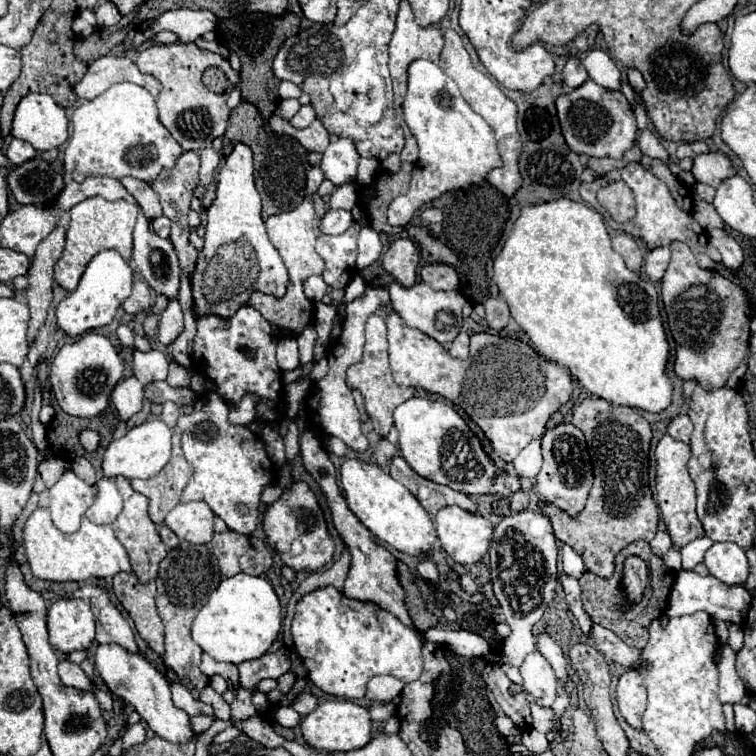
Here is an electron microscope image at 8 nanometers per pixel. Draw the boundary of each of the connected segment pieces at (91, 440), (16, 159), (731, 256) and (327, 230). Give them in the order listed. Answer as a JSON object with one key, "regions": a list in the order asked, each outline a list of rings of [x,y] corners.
{"regions":[[[[83,430],[83,432],[81,432],[81,444],[83,444],[83,448],[85,448],[87,452],[93,452],[93,450],[97,448],[97,444],[99,444],[97,432],[93,432],[93,430]]],[[[13,138],[13,140],[9,142],[5,154],[7,154],[7,158],[11,160],[11,164],[19,166],[19,164],[23,164],[23,162],[35,158],[35,156],[37,156],[37,150],[35,150],[29,142],[23,142],[23,140]]],[[[721,228],[719,230],[709,230],[707,236],[709,236],[709,244],[713,244],[723,256],[721,264],[727,270],[739,270],[741,264],[743,264],[743,250],[741,250],[741,246]]],[[[329,210],[321,218],[321,232],[323,234],[341,234],[353,224],[353,216],[347,210]]]]}

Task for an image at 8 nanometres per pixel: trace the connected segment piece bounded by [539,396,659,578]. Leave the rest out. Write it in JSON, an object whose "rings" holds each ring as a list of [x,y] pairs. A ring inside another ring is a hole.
{"rings":[[[585,398],[573,410],[573,424],[585,434],[593,460],[595,482],[585,510],[571,518],[555,506],[541,502],[541,510],[549,516],[555,536],[581,554],[585,568],[601,578],[611,578],[615,556],[635,540],[651,540],[657,532],[659,508],[649,490],[649,422],[629,406],[611,406],[603,398]]]}

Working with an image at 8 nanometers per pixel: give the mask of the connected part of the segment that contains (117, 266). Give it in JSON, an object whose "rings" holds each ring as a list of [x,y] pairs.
{"rings":[[[101,250],[91,258],[87,264],[79,286],[57,306],[57,322],[69,336],[79,336],[87,330],[105,326],[113,320],[117,308],[125,302],[125,298],[131,294],[133,284],[133,270],[131,266],[121,258],[117,250]]]}

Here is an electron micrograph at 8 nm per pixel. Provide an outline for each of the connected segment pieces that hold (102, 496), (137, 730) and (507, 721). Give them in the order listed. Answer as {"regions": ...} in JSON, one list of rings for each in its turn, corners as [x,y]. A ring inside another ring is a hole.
{"regions":[[[[101,478],[97,486],[99,486],[99,492],[97,492],[93,506],[87,510],[87,518],[93,524],[111,524],[117,518],[119,510],[123,508],[121,494],[115,482],[109,478]]],[[[133,724],[125,734],[123,734],[123,748],[127,750],[129,746],[135,746],[135,744],[143,744],[145,742],[145,730],[143,726],[139,724]]],[[[501,714],[499,718],[497,718],[497,730],[503,734],[503,736],[511,736],[511,734],[517,734],[519,732],[519,728],[511,722],[511,718],[507,718],[505,714]]]]}

